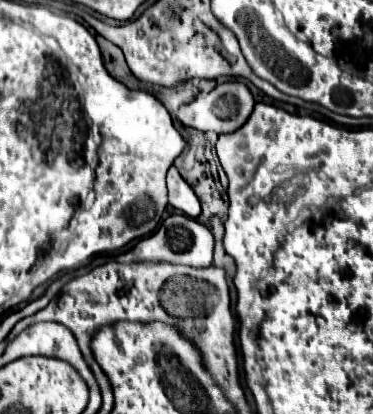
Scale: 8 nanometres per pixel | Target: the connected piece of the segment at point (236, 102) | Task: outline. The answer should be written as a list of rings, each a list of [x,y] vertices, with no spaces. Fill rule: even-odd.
[[[233,80],[233,82],[223,82],[223,84],[217,84],[215,90],[211,90],[209,94],[201,96],[199,100],[191,102],[191,104],[185,104],[179,108],[179,114],[177,118],[185,124],[185,126],[191,126],[191,128],[197,128],[201,132],[216,132],[217,134],[231,134],[235,130],[239,130],[247,118],[251,116],[253,112],[253,106],[255,106],[255,100],[253,100],[253,94],[251,90],[247,88],[247,84],[239,82],[239,80]]]

